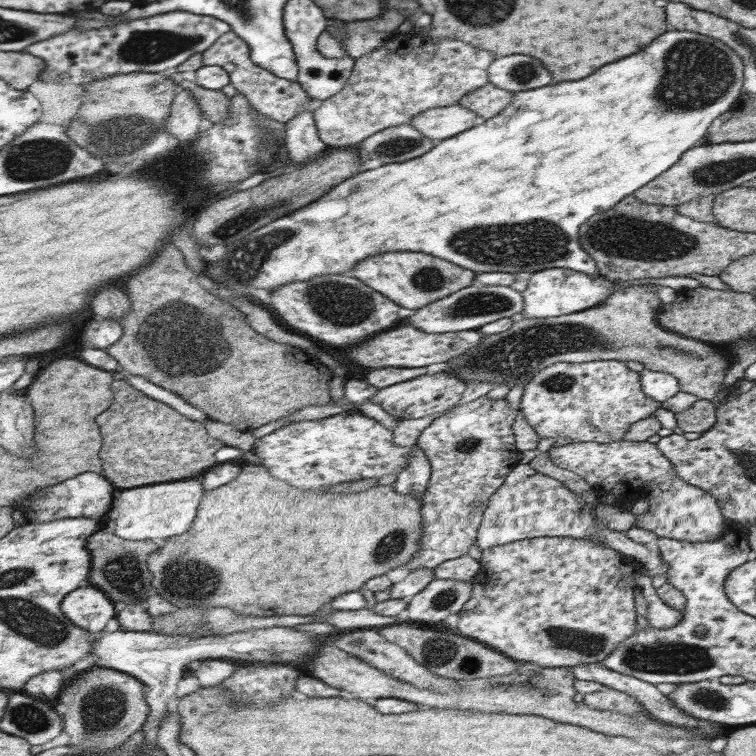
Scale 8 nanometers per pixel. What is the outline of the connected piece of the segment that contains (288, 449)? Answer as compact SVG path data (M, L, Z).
M349 410L321 420L291 422L271 434L251 438L249 449L261 459L261 466L267 468L271 476L277 476L279 480L285 480L287 484L297 486L301 490L319 490L339 482L351 482L361 478L378 479L391 472L397 474L413 458L413 446L393 446L391 432L387 427L383 428L382 424L375 422L371 417L349 414Z

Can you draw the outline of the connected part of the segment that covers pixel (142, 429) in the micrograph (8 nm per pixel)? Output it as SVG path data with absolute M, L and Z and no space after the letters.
M125 378L116 380L112 389L114 404L96 420L103 437L103 475L116 487L130 489L200 478L219 463L216 454L226 444L211 436L206 423L195 422L168 404L149 398Z

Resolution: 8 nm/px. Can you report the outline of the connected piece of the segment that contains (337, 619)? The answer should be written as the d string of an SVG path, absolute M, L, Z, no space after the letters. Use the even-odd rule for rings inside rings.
M367 608L359 610L336 610L329 612L324 620L334 628L342 630L355 630L362 628L381 628L401 622L409 622L403 616L381 616Z

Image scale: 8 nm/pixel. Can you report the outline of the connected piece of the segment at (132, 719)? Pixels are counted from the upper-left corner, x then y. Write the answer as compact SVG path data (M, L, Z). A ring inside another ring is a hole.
M98 664L65 684L59 701L65 712L64 732L70 737L68 745L96 753L118 749L132 734L142 730L151 718L143 681L129 673Z

